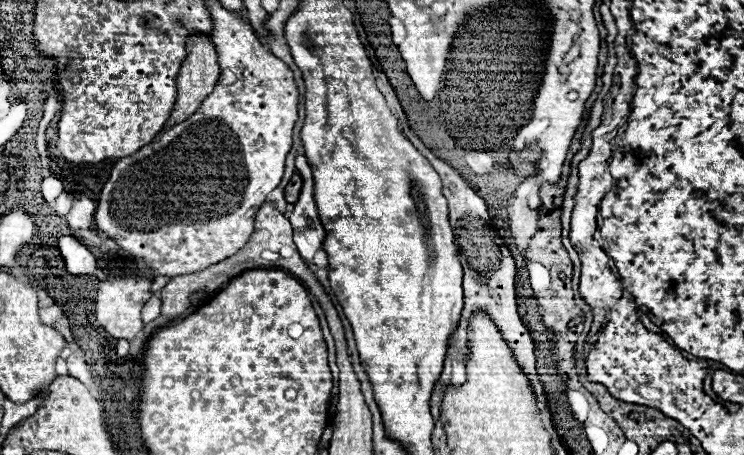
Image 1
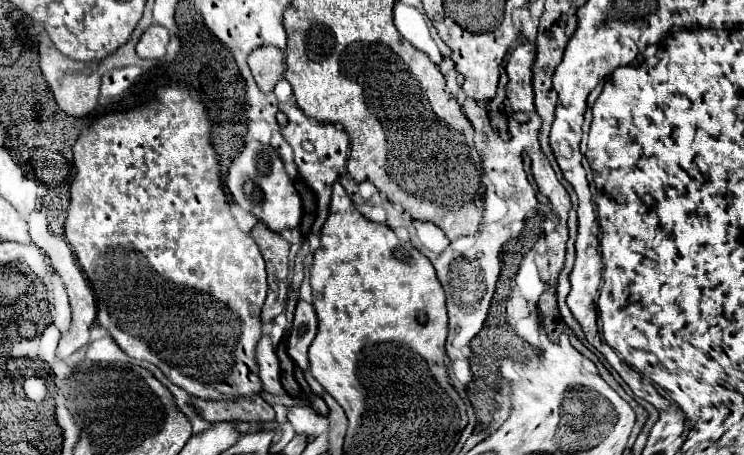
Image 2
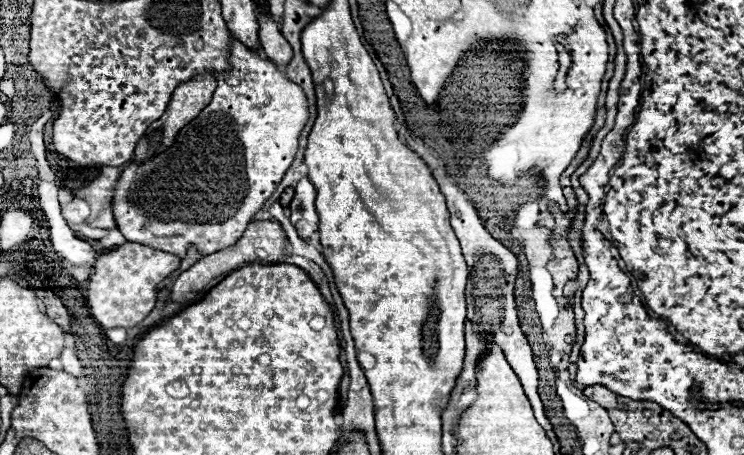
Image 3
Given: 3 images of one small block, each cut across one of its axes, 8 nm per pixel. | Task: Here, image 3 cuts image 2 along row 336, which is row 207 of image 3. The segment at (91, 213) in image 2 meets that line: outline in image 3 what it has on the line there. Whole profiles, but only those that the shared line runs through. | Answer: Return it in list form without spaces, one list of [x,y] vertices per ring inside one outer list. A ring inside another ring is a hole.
[[[238,40],[232,42],[230,64],[232,72],[227,73],[229,84],[218,80],[212,102],[200,112],[200,116],[182,128],[176,142],[166,152],[144,164],[132,162],[120,174],[112,194],[112,208],[114,220],[128,242],[146,244],[162,252],[178,254],[180,258],[186,256],[190,246],[196,246],[204,256],[234,246],[252,222],[252,216],[272,196],[278,182],[290,168],[298,150],[298,138],[308,122],[306,94],[298,84],[288,80],[274,62],[260,58]]]

